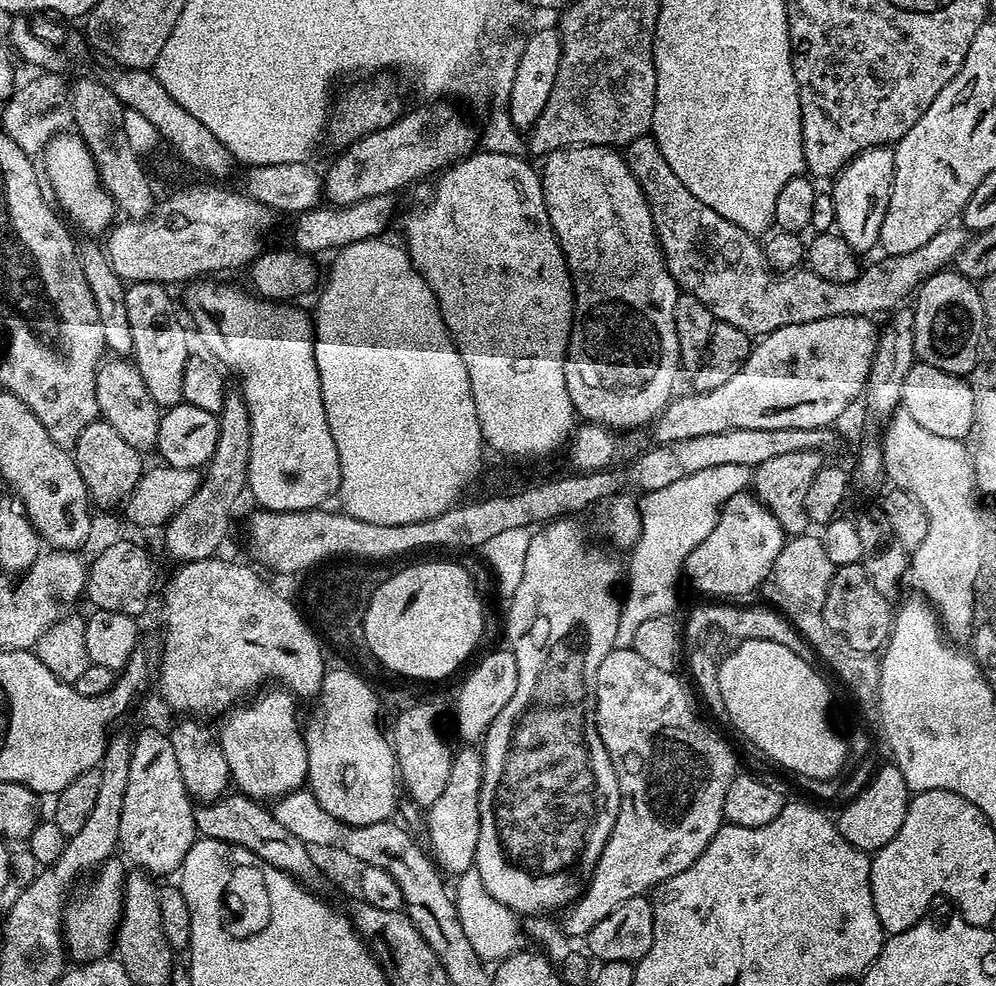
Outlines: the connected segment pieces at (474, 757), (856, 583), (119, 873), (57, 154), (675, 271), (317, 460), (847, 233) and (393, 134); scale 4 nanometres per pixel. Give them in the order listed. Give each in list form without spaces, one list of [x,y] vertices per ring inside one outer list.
[[[464,746],[461,752],[457,751],[452,758],[452,769],[450,770],[450,779],[446,782],[445,788],[442,790],[442,794],[438,797],[438,802],[431,804],[428,809],[426,809],[426,820],[428,816],[428,844],[427,847],[430,849],[431,855],[437,865],[445,873],[452,872],[451,874],[459,874],[466,871],[468,868],[473,867],[476,863],[476,847],[478,846],[478,822],[480,821],[480,787],[482,786],[482,770],[484,769],[484,757],[479,751],[476,752],[475,747]]]
[[[860,562],[842,564],[830,578],[830,590],[826,590],[826,602],[819,612],[824,619],[824,627],[835,632],[839,639],[854,650],[876,654],[888,643],[894,619],[893,605],[878,594],[878,589],[867,576]]]
[[[113,858],[104,861],[95,869],[92,881],[69,899],[64,909],[62,931],[64,933],[64,946],[73,961],[87,962],[102,960],[113,951],[117,929],[120,927],[120,911],[124,905],[124,877],[126,868]]]
[[[57,134],[53,136],[52,140],[49,141],[48,147],[44,149],[42,153],[42,159],[44,159],[44,168],[42,164],[42,172],[46,177],[48,175],[48,180],[52,183],[51,195],[54,197],[56,195],[55,203],[59,205],[62,209],[64,207],[63,215],[67,217],[73,225],[77,224],[81,228],[81,233],[84,234],[98,234],[96,232],[101,232],[101,234],[107,233],[109,229],[113,227],[114,219],[112,220],[112,215],[117,215],[118,209],[112,199],[109,196],[108,191],[105,190],[103,184],[100,182],[100,175],[96,169],[96,163],[94,158],[90,154],[90,150],[84,145],[84,139],[80,137],[79,134]]]
[[[651,135],[639,136],[626,145],[628,169],[644,191],[646,202],[650,206],[650,218],[654,222],[656,241],[660,244],[660,254],[668,273],[676,279],[677,289],[683,290],[689,296],[696,296],[706,310],[719,323],[738,326],[738,330],[747,332],[753,338],[768,335],[782,326],[794,326],[802,322],[818,322],[818,318],[834,318],[835,316],[868,316],[872,312],[893,311],[908,294],[909,296],[934,273],[943,271],[951,265],[962,246],[968,243],[970,236],[966,228],[951,224],[930,238],[930,242],[920,246],[909,254],[881,257],[880,261],[868,266],[849,283],[826,282],[826,278],[818,278],[818,274],[809,272],[807,267],[800,266],[777,274],[766,270],[763,259],[758,258],[758,244],[755,244],[749,233],[740,228],[726,226],[722,214],[702,210],[698,198],[678,182],[678,174],[670,170],[666,158],[658,150],[656,141]]]
[[[204,278],[201,279],[199,282],[193,283],[191,287],[192,289],[189,290],[188,293],[184,296],[184,304],[186,307],[188,307],[188,312],[190,315],[192,315],[192,324],[191,327],[194,329],[196,327],[196,332],[198,335],[200,335],[200,340],[202,343],[204,343],[203,351],[207,353],[209,357],[217,365],[223,366],[229,373],[230,371],[233,372],[234,375],[237,376],[238,379],[240,379],[240,385],[238,385],[238,391],[241,396],[243,396],[244,401],[248,404],[248,413],[250,414],[250,426],[252,429],[250,430],[250,462],[248,463],[248,482],[246,485],[247,491],[250,493],[252,492],[252,496],[254,499],[257,500],[259,507],[263,509],[263,511],[266,512],[301,512],[302,510],[310,510],[311,508],[319,508],[321,506],[327,505],[327,500],[337,495],[340,491],[340,482],[342,479],[342,469],[340,466],[340,459],[338,458],[338,446],[334,442],[334,434],[330,434],[330,422],[326,418],[326,406],[322,402],[322,386],[320,385],[320,379],[318,378],[318,362],[316,361],[316,334],[314,331],[314,320],[311,315],[308,316],[306,313],[303,312],[300,308],[291,308],[294,307],[291,303],[288,302],[273,302],[269,299],[261,299],[260,296],[253,294],[251,291],[246,290],[246,292],[243,292],[240,288],[235,288],[232,284],[215,284],[215,279],[212,278]]]
[[[888,146],[859,152],[835,177],[836,185],[830,188],[836,215],[835,231],[853,252],[863,254],[879,245],[882,218],[890,202],[893,178],[894,151]]]
[[[428,102],[417,112],[405,111],[390,126],[368,132],[347,145],[344,152],[323,173],[323,199],[332,206],[362,202],[362,198],[396,194],[399,188],[422,176],[437,173],[457,160],[465,160],[478,148],[478,128],[448,102]]]

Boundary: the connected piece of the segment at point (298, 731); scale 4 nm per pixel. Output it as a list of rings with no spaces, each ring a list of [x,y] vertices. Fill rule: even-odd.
[[[279,691],[262,695],[255,706],[229,711],[225,724],[218,728],[235,787],[237,784],[243,795],[261,802],[275,802],[287,792],[297,792],[308,779],[308,751],[301,721],[296,721],[297,701],[287,691]]]

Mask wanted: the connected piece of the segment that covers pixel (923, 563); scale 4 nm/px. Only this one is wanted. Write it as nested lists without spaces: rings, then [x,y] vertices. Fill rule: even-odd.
[[[906,411],[893,412],[885,424],[884,475],[895,487],[912,493],[926,512],[928,523],[926,536],[911,553],[907,579],[912,579],[920,591],[917,593],[931,604],[945,637],[952,642],[967,641],[974,629],[972,615],[978,611],[977,597],[968,584],[972,584],[976,564],[980,564],[980,524],[972,512],[972,505],[978,502],[972,453],[964,440],[941,438],[922,430]]]

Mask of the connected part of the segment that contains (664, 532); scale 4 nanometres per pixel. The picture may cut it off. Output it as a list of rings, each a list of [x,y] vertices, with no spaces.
[[[714,466],[700,470],[689,478],[682,478],[673,485],[645,493],[641,499],[640,534],[629,555],[628,586],[624,593],[619,612],[618,627],[615,634],[615,648],[631,647],[635,631],[649,618],[671,615],[676,606],[676,586],[682,578],[685,558],[699,542],[714,530],[720,507],[734,494],[745,491],[751,481],[751,469],[742,466]]]

